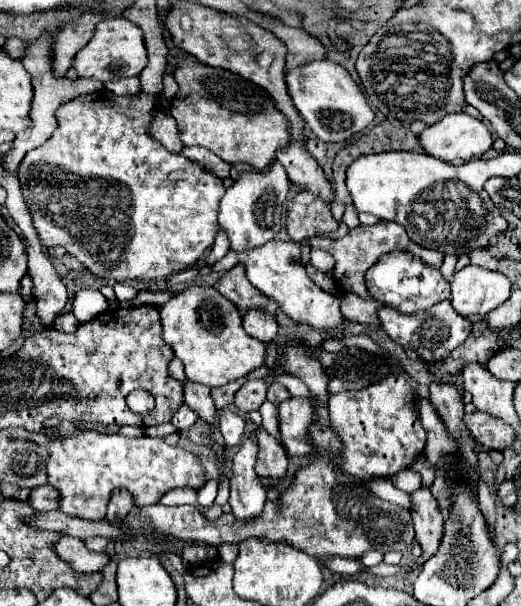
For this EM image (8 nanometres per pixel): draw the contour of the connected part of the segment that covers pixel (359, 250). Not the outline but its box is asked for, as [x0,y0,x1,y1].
[310,221,444,301]

